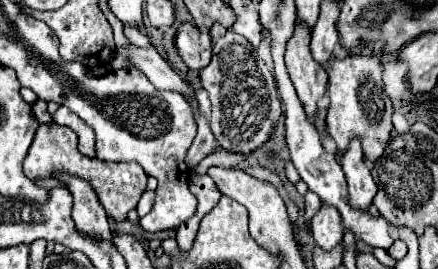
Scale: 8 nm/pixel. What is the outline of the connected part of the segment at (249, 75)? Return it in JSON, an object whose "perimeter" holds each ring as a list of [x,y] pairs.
{"perimeter":[[[215,24],[209,34],[213,44],[213,58],[211,64],[199,74],[201,84],[209,92],[211,100],[209,126],[225,150],[235,154],[249,154],[269,140],[281,116],[275,78],[249,40],[229,28],[223,28],[221,24]]]}

